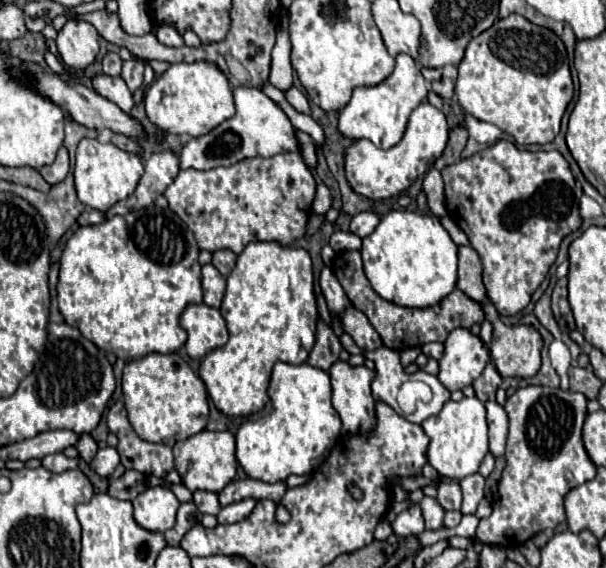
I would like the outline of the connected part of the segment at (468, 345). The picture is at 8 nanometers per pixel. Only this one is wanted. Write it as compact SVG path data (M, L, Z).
M455 328L445 340L445 354L439 360L439 380L447 390L469 386L487 366L487 344L467 328Z

